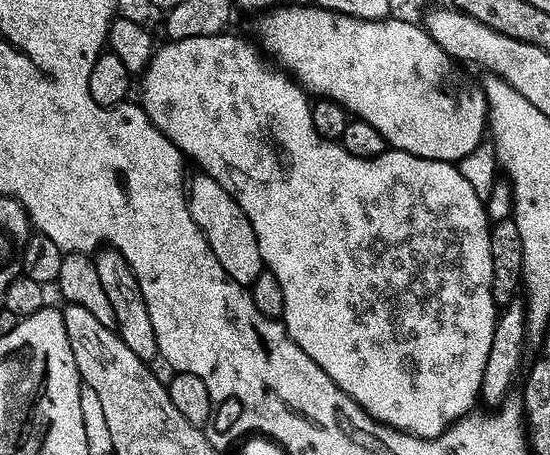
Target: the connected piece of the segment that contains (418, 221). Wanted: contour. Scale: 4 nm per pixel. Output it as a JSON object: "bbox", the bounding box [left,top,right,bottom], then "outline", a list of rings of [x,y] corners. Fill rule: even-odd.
{"bbox":[138,33,498,439],"outline":[[[225,33],[223,35],[215,35],[214,37],[190,37],[190,41],[178,41],[177,43],[165,42],[165,47],[161,46],[153,55],[147,71],[142,76],[142,82],[139,84],[138,95],[140,91],[139,102],[144,108],[144,112],[148,114],[149,121],[166,136],[179,151],[189,160],[192,159],[197,163],[199,170],[205,175],[214,177],[214,181],[218,181],[218,185],[222,185],[222,189],[226,189],[226,193],[230,193],[234,197],[234,201],[238,201],[238,205],[242,209],[242,213],[246,213],[246,217],[250,221],[250,225],[254,225],[254,233],[258,237],[258,249],[262,249],[262,257],[264,258],[265,268],[276,278],[276,283],[280,286],[280,295],[284,298],[284,316],[282,322],[284,328],[288,330],[288,336],[294,341],[294,345],[298,345],[298,349],[302,349],[302,353],[306,353],[306,357],[310,357],[310,361],[314,361],[320,366],[326,374],[332,378],[334,385],[338,385],[338,389],[342,389],[349,397],[355,401],[371,419],[375,419],[377,423],[393,427],[395,431],[406,431],[409,435],[418,437],[419,439],[441,439],[465,415],[473,414],[472,407],[477,402],[481,402],[482,381],[486,377],[486,361],[490,361],[490,349],[494,349],[494,333],[496,332],[496,320],[498,318],[498,308],[494,301],[494,293],[492,292],[492,278],[494,277],[494,253],[492,252],[492,229],[493,224],[488,223],[488,211],[485,200],[478,197],[478,193],[474,193],[474,189],[466,181],[466,177],[462,177],[459,166],[451,163],[439,163],[433,159],[419,159],[405,151],[387,151],[382,157],[377,159],[359,159],[358,157],[350,157],[350,153],[346,153],[346,149],[340,146],[339,142],[323,139],[318,133],[318,129],[314,129],[314,121],[312,120],[312,103],[310,96],[291,75],[283,70],[277,69],[255,46],[251,47],[244,39],[239,39],[233,33]]]}

